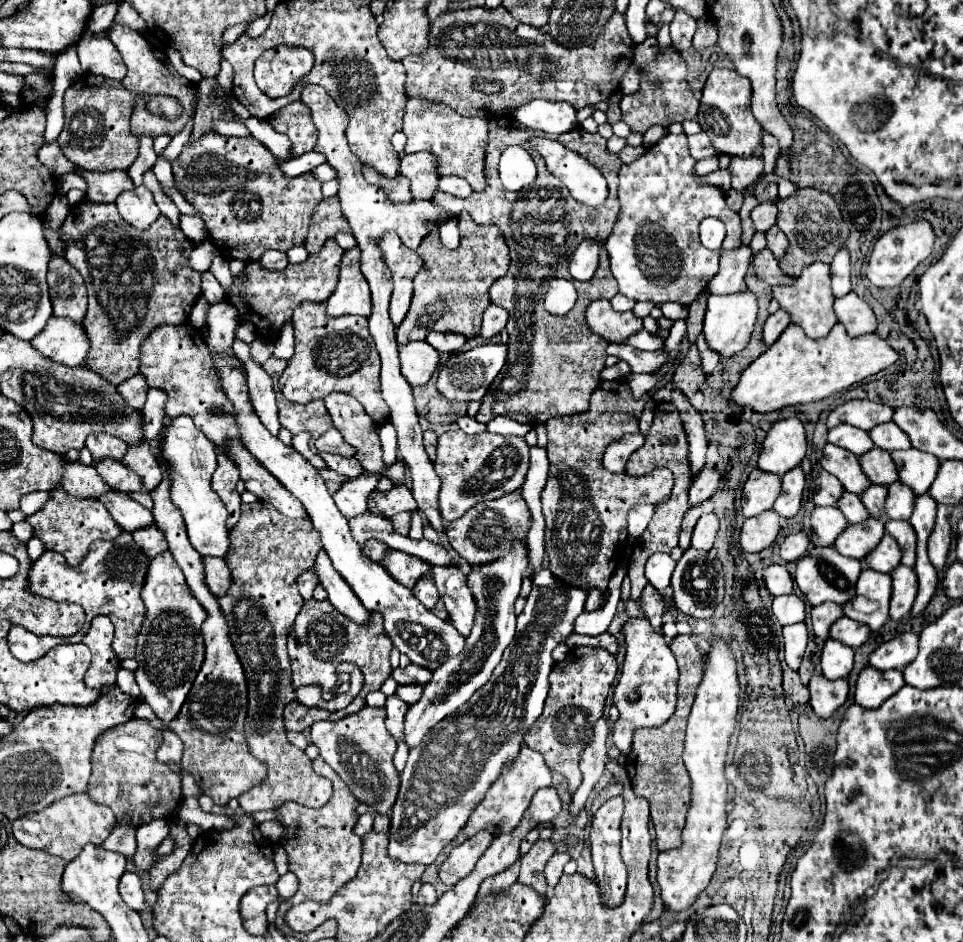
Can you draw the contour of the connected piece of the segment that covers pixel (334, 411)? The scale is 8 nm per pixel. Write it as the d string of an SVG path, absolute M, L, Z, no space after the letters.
M330 394L324 398L326 402L326 408L332 416L332 422L334 422L334 428L344 436L344 440L348 444L352 444L356 448L356 454L354 458L362 464L364 470L368 472L380 472L382 476L388 476L396 486L398 484L404 484L404 474L406 474L406 466L404 462L396 460L392 466L386 466L384 460L382 460L382 444L380 444L380 438L374 430L374 420L370 420L370 416L366 416L366 410L362 408L362 404L358 400L354 400L352 396L346 396L346 394Z

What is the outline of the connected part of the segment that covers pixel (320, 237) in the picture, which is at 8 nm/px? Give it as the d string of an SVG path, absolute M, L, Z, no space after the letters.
M332 196L332 198L324 198L314 212L314 220L306 238L308 254L312 256L318 250L322 250L326 240L334 238L336 232L350 232L350 224L340 210L338 196Z

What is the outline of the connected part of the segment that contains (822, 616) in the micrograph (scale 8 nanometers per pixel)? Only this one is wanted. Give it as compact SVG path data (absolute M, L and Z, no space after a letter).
M826 602L826 604L820 604L820 606L814 606L812 608L812 626L814 626L814 634L822 640L828 640L830 638L830 626L844 616L844 610L842 606L838 604L832 604L832 602Z

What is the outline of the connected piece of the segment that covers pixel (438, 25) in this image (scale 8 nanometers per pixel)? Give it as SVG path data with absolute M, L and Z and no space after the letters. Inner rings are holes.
M504 6L496 10L468 8L446 12L432 22L430 52L406 56L406 94L428 102L446 104L462 116L504 116L508 108L542 98L550 102L570 102L578 110L608 100L618 92L622 76L632 66L634 42L628 36L626 18L614 12L596 42L580 48L564 48L546 32L536 32L534 40L524 40L524 26L512 20ZM484 76L504 84L498 94L482 94L472 88L472 80Z

